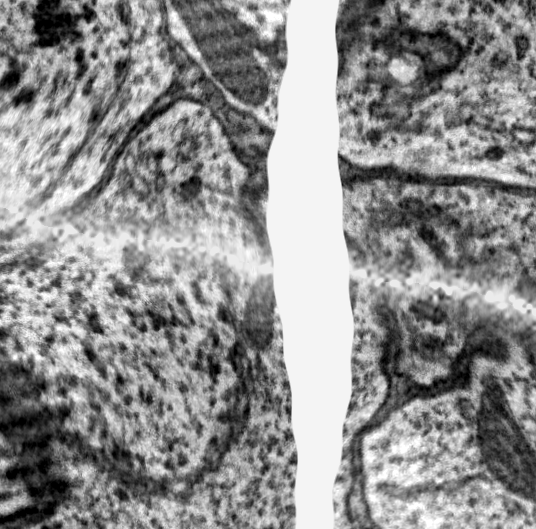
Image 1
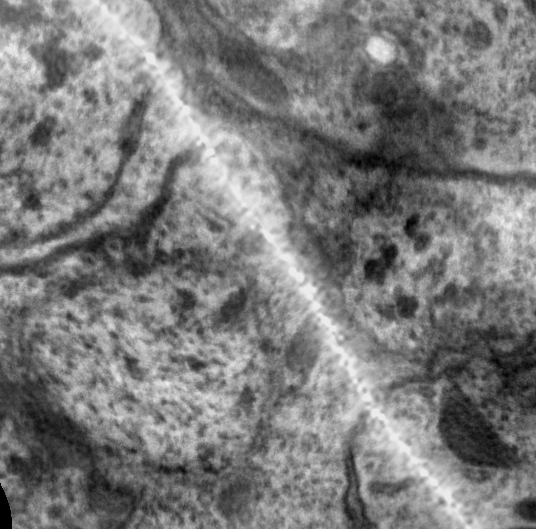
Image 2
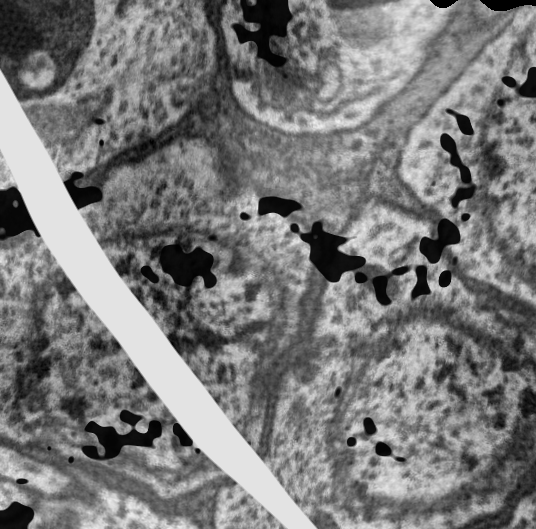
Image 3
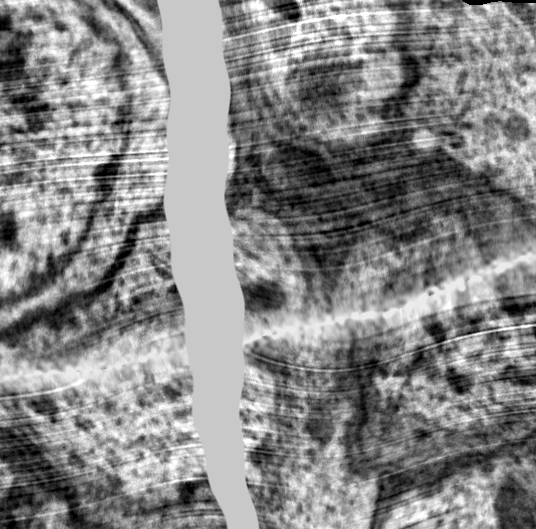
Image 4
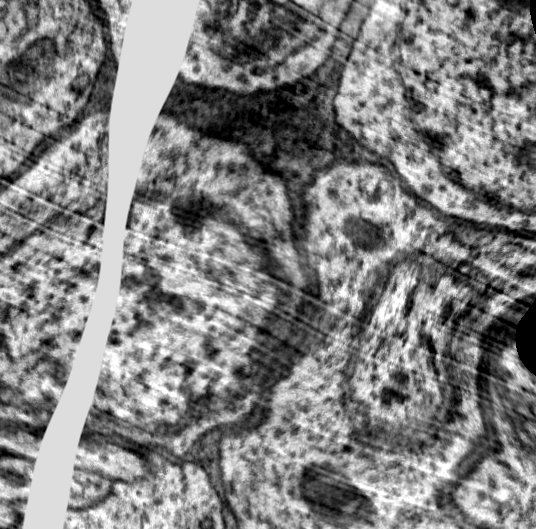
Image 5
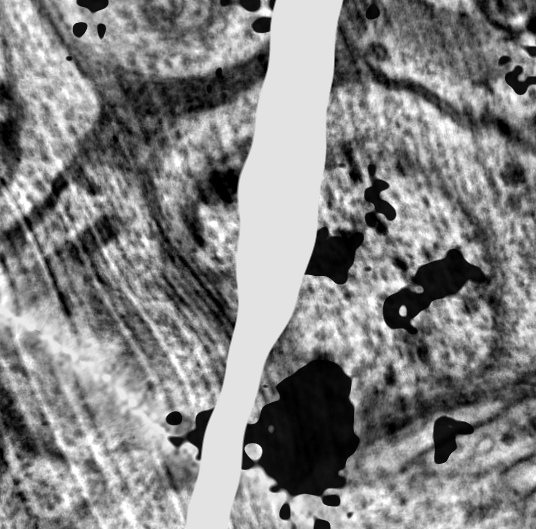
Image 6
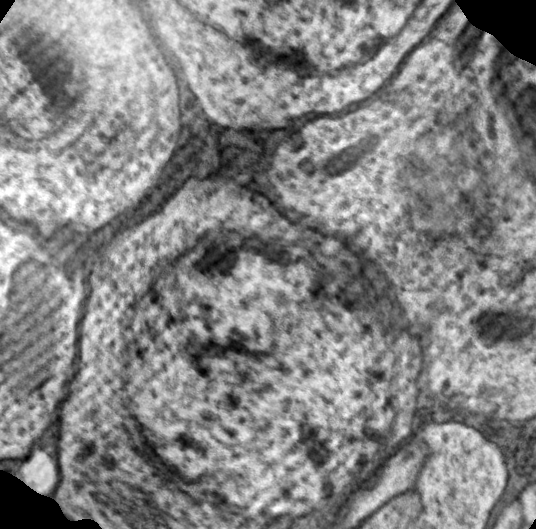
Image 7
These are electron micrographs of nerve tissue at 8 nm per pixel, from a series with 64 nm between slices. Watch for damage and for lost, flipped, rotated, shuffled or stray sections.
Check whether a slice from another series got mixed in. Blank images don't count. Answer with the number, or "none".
none

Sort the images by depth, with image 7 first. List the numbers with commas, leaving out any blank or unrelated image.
7, 6, 5, 3, 4, 2, 1

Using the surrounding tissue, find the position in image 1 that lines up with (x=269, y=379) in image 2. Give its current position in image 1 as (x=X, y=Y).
(x=230, y=358)

